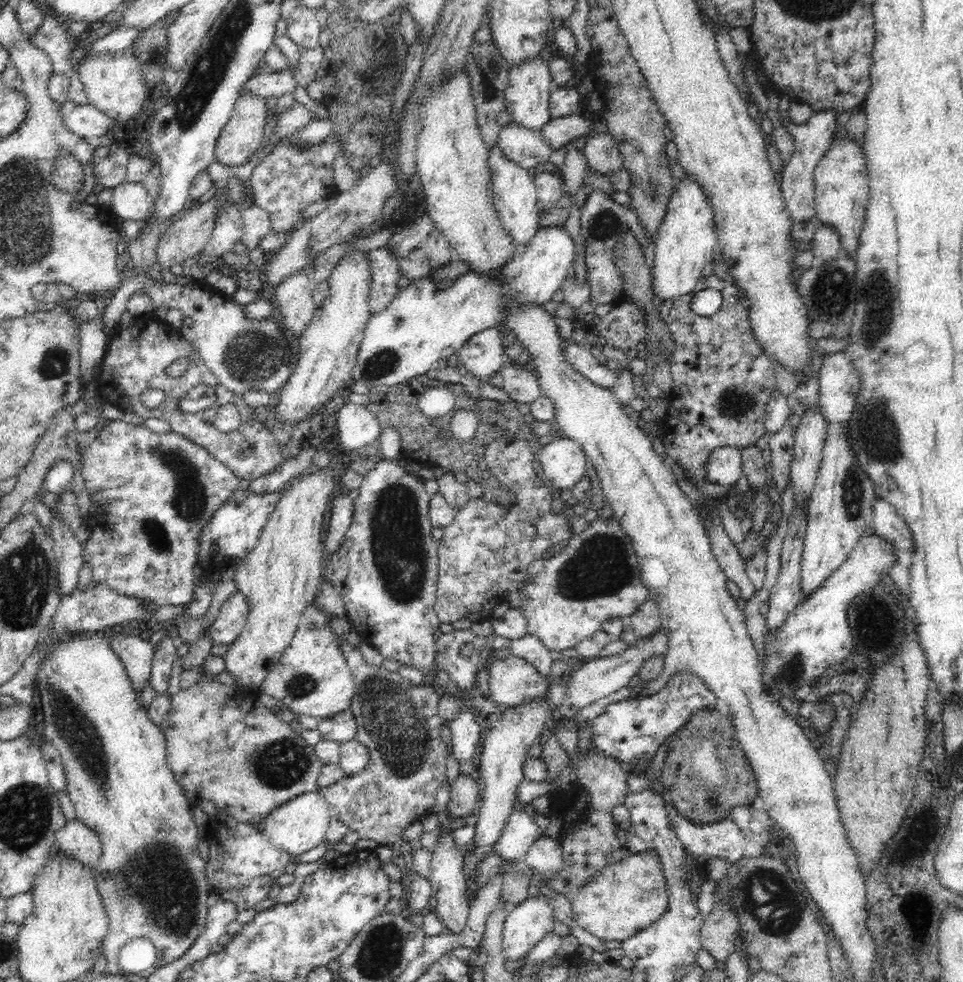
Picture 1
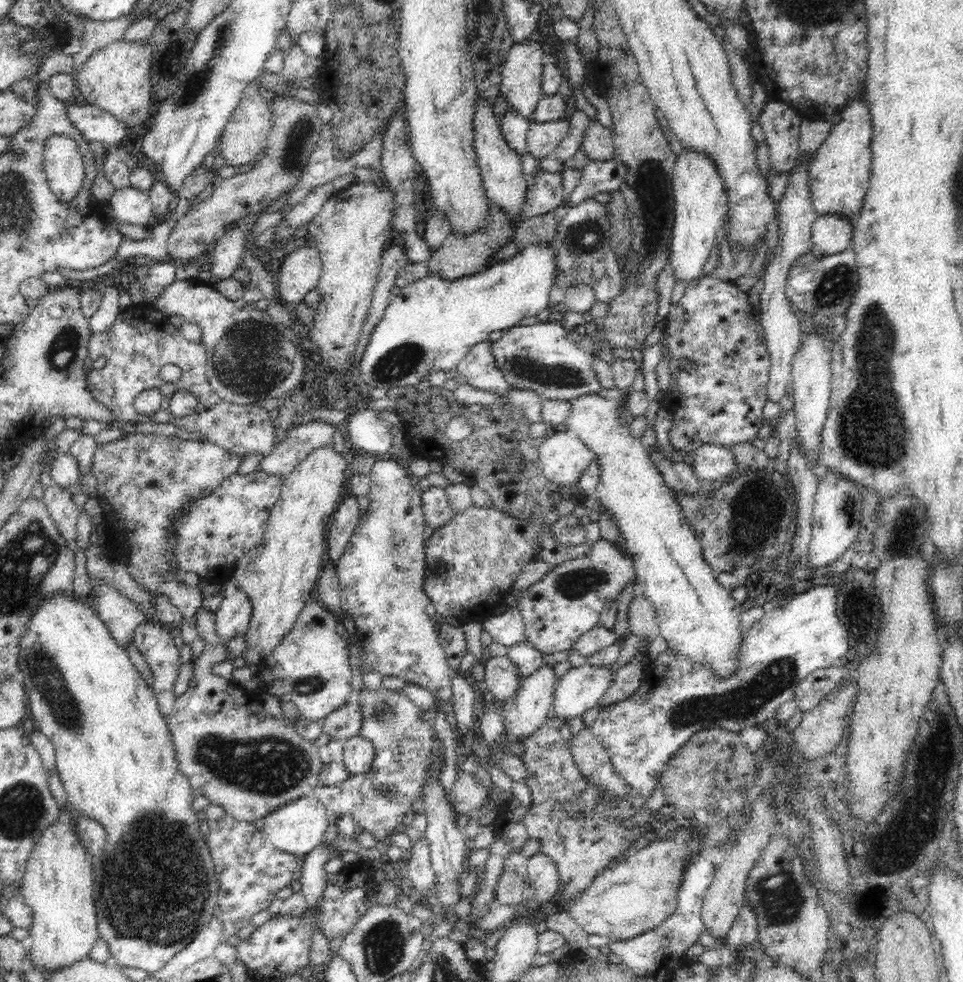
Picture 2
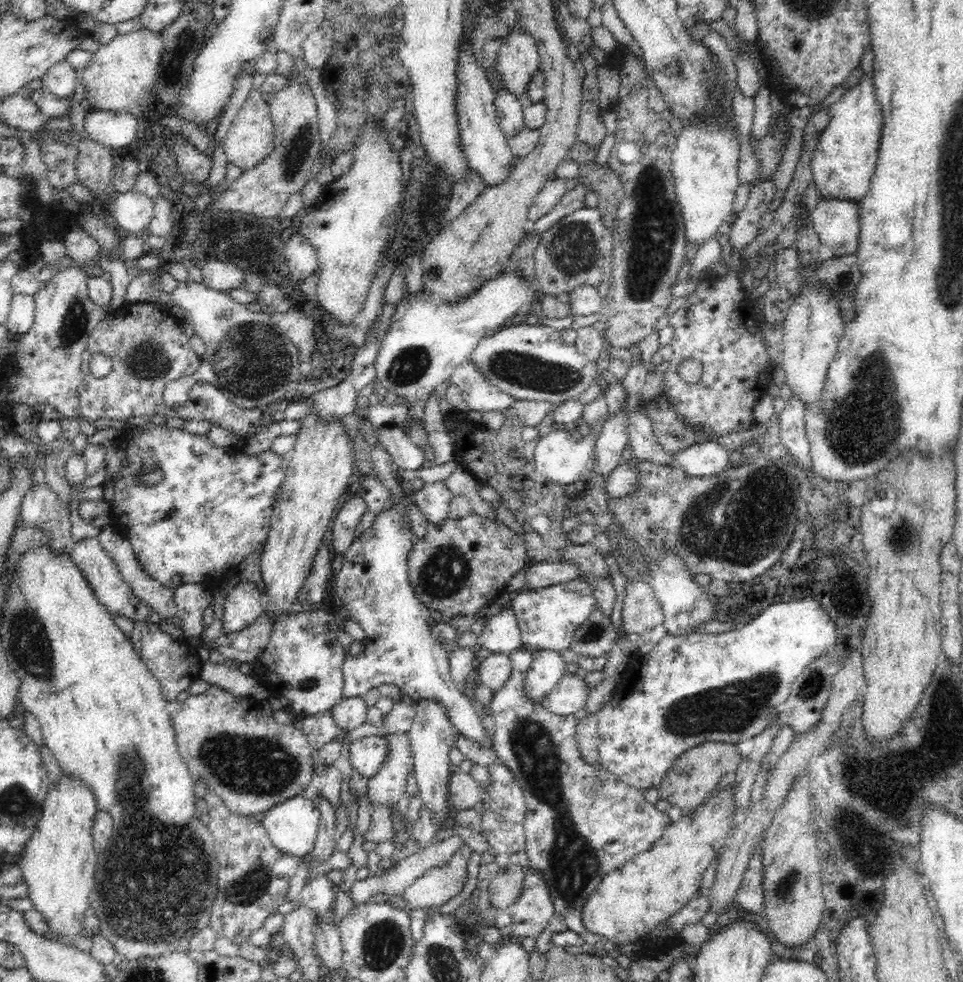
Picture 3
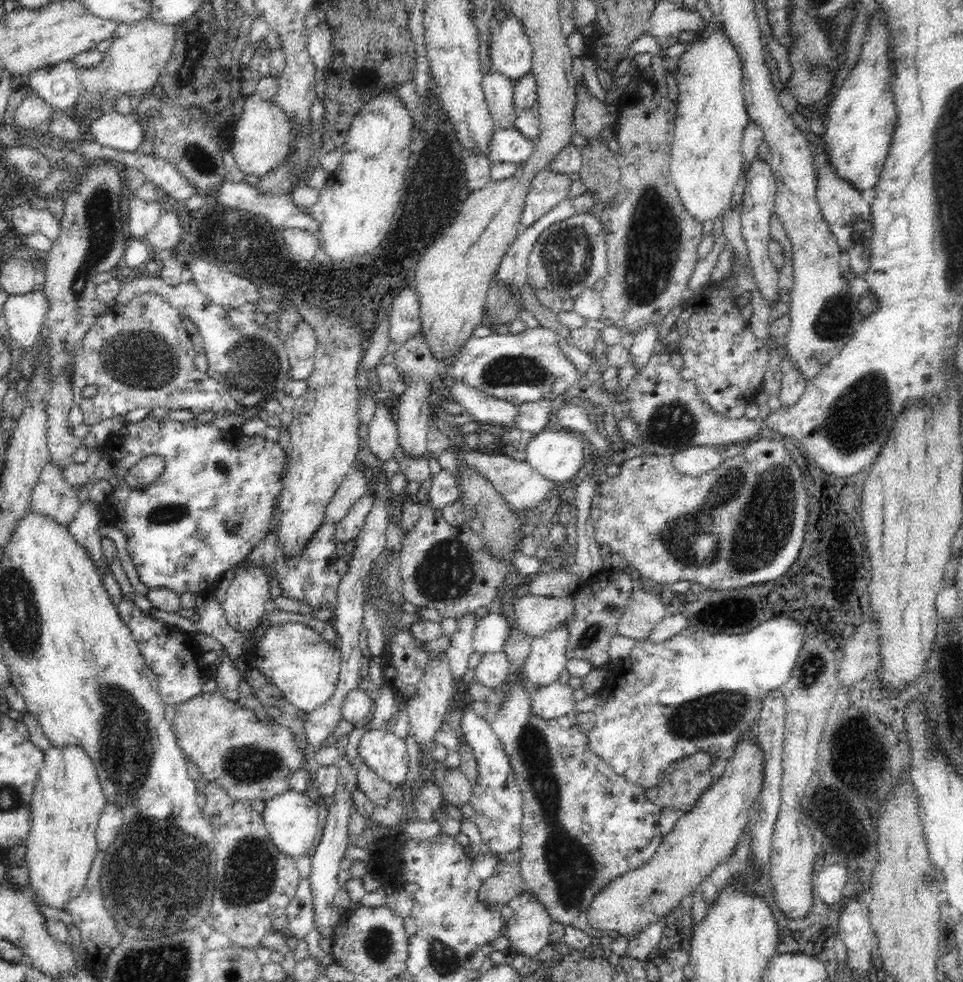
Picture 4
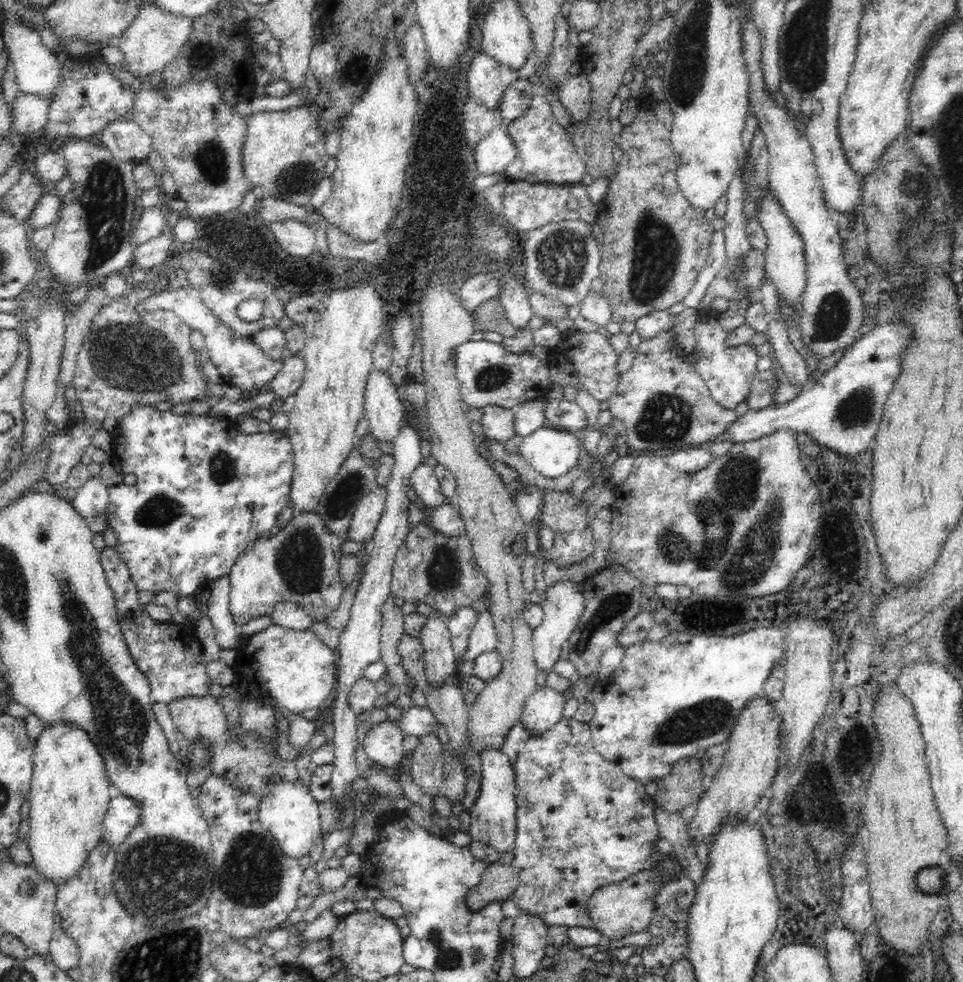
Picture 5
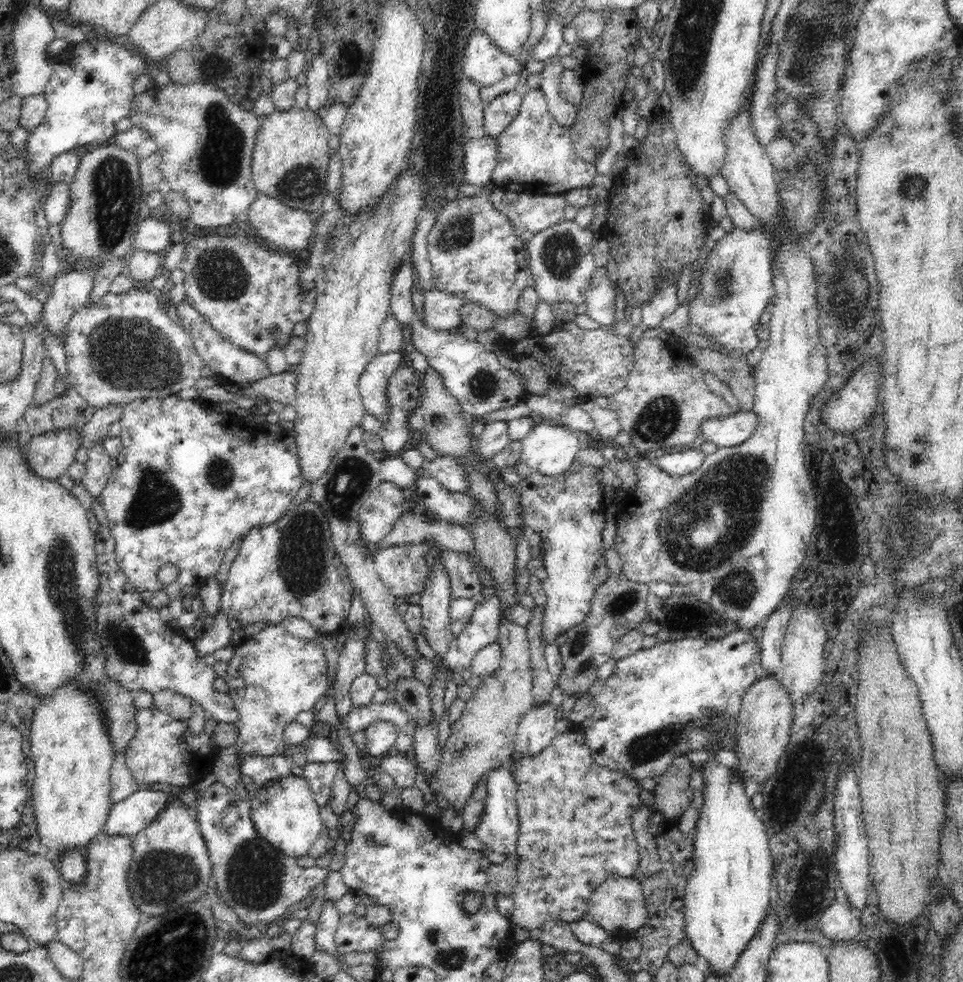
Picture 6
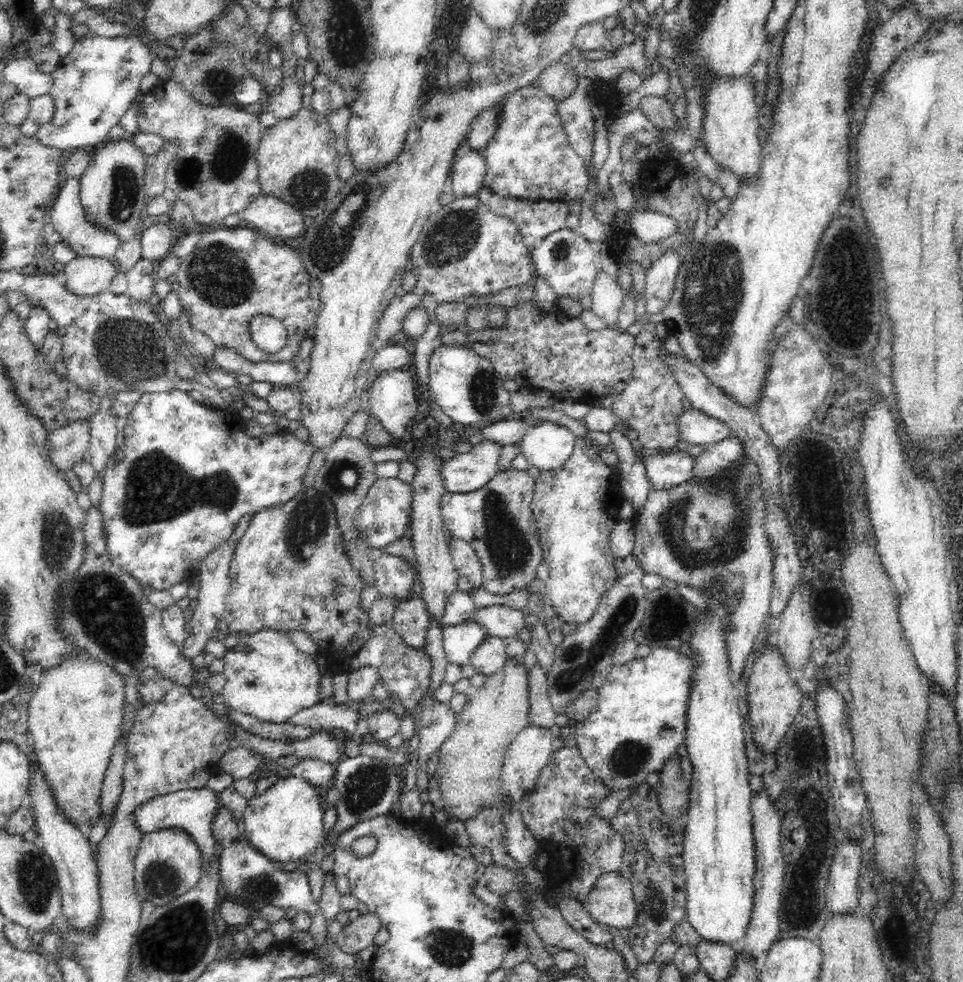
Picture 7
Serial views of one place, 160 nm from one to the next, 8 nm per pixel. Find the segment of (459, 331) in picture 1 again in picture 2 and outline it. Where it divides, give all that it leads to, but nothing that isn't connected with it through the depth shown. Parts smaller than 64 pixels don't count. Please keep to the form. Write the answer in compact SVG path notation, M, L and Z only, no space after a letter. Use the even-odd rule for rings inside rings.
M532 243L512 258L492 264L483 271L464 275L458 280L448 281L438 275L428 274L403 286L398 295L390 296L388 306L370 334L370 342L359 360L364 384L386 390L396 386L414 386L426 380L432 371L448 372L455 369L470 347L489 340L492 332L504 332L516 326L522 318L536 316L548 307L550 288L556 285L556 262L558 259L549 244Z

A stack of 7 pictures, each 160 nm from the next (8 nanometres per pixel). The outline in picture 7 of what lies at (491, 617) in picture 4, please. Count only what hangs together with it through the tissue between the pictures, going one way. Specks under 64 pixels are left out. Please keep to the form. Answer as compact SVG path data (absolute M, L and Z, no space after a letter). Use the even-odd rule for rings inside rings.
M474 619L443 627L443 648L447 662L468 670L474 650L488 637L488 631Z

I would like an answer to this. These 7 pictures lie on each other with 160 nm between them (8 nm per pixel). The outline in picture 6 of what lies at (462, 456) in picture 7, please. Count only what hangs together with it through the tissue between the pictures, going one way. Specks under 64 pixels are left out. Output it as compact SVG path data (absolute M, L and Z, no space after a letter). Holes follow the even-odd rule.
M493 421L487 423L482 434L475 444L475 454L480 462L480 473L488 473L492 469L491 460L504 446L511 442L508 436L508 423L506 421ZM439 456L433 461L425 460L422 468L427 474L436 478L446 490L465 492L468 481L465 479L464 467L449 456Z

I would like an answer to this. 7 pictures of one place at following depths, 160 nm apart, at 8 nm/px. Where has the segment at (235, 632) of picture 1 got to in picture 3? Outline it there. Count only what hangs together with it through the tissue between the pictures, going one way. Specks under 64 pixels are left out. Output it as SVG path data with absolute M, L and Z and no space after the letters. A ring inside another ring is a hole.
M240 582L230 588L228 598L223 602L221 614L223 632L238 632L256 622L263 612L263 597L256 584Z

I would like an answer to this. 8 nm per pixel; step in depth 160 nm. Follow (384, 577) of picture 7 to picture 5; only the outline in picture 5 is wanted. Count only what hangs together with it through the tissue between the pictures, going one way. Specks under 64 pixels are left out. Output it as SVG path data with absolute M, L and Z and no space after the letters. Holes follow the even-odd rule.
M426 505L423 512L422 519L414 528L410 528L397 551L391 577L391 594L399 602L424 602L449 618L464 606L471 607L479 599L487 600L489 583L475 560L468 536L462 534L458 538L447 538L427 524L433 510Z

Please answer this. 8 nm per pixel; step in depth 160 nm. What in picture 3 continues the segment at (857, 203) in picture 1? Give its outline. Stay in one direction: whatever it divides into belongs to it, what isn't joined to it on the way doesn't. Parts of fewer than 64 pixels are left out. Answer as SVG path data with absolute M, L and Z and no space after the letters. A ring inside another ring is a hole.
M864 74L856 86L845 90L842 98L832 104L827 113L830 121L820 133L811 158L811 171L819 198L842 198L859 202L870 191L884 121L882 106L876 99L874 76L870 78Z

